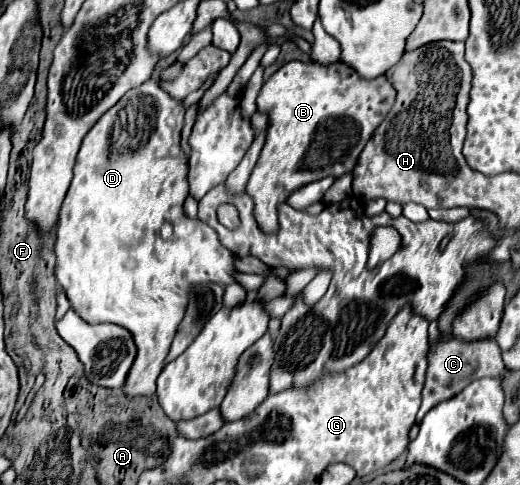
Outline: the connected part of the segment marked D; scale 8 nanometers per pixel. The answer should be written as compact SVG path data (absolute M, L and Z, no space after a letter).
M149 78L141 86L129 90L117 106L113 106L83 138L81 150L77 154L77 164L75 164L75 176L71 182L71 188L63 200L61 214L59 214L59 224L57 224L57 240L55 240L55 256L57 256L57 266L55 266L55 276L59 284L63 286L73 310L87 322L99 324L99 322L113 322L123 328L127 328L137 344L137 358L133 362L133 368L129 370L127 382L125 382L125 394L129 396L139 396L139 394L155 394L155 380L159 372L163 370L163 360L169 352L171 340L175 336L175 330L185 314L187 306L187 292L193 284L203 284L203 282L217 282L217 284L231 284L233 282L233 254L225 250L217 238L217 232L211 230L205 222L201 220L191 220L183 212L183 202L189 194L189 184L187 184L187 158L185 154L181 156L181 128L183 128L183 116L185 108L179 100L171 98L161 86L159 80Z

